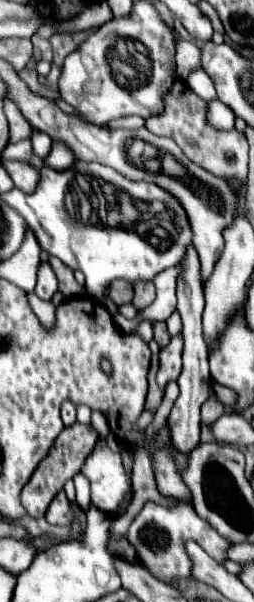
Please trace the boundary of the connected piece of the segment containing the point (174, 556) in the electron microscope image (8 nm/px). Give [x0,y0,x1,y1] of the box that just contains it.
[126,499,232,583]

